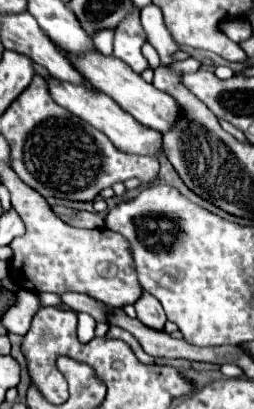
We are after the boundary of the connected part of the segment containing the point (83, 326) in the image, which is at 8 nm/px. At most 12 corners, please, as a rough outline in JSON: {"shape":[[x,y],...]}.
{"shape":[[78,314],[78,338],[94,338],[94,318]]}

